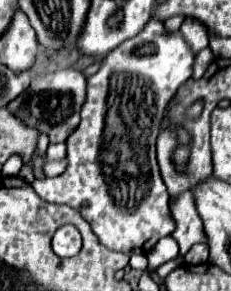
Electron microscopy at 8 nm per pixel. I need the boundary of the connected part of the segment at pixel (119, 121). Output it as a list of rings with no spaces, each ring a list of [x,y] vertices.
[[[148,21],[138,35],[112,49],[102,59],[98,73],[88,79],[88,93],[82,105],[82,121],[66,139],[66,171],[52,179],[34,179],[32,183],[42,199],[50,203],[66,203],[72,209],[80,211],[80,215],[90,223],[98,241],[112,251],[126,255],[132,255],[136,251],[146,253],[154,247],[152,243],[172,233],[174,219],[168,213],[168,193],[156,161],[156,139],[160,133],[160,123],[164,119],[164,109],[176,93],[176,87],[192,77],[192,63],[194,53],[184,43],[180,31],[168,33],[160,21]]]

